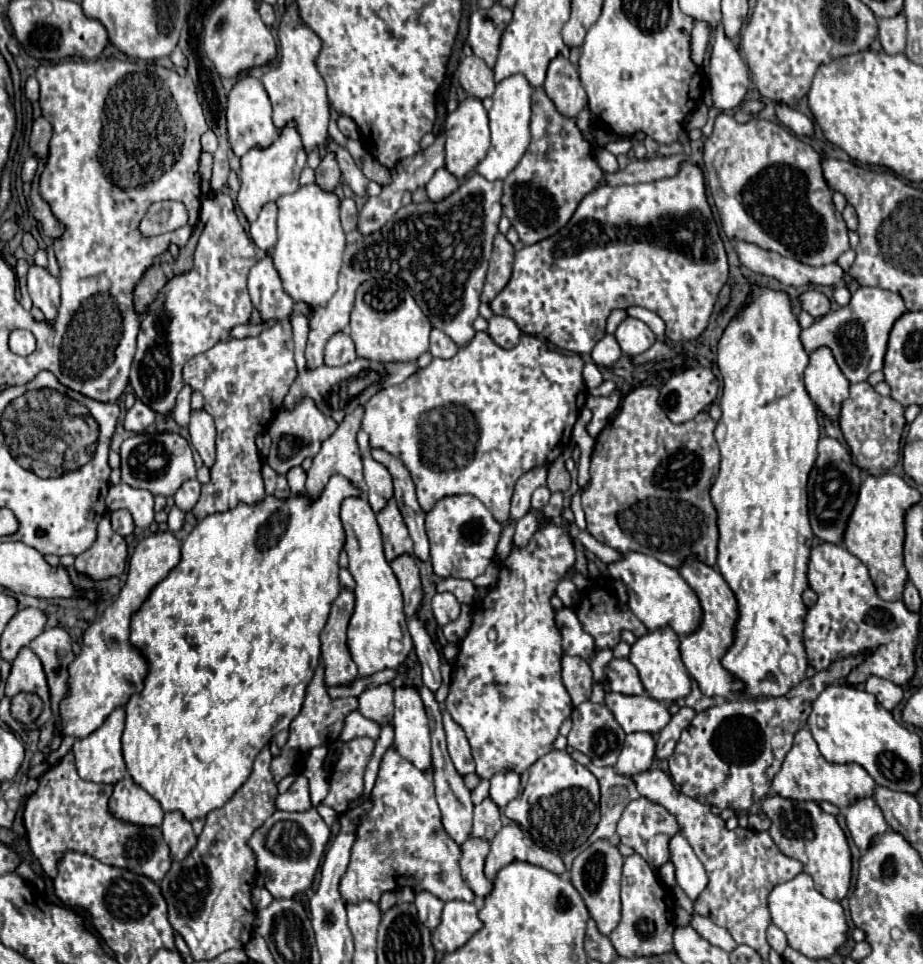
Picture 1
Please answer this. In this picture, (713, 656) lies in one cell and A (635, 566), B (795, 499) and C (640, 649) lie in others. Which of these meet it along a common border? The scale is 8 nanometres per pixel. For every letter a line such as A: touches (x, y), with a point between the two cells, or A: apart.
A: touches (698, 602)
B: touches (733, 631)
C: touches (682, 659)

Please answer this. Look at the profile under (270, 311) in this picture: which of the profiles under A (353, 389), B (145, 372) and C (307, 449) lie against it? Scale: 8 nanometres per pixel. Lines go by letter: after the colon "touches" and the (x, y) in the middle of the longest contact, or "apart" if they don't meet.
A: touches (294, 362)
B: touches (199, 354)
C: touches (272, 419)

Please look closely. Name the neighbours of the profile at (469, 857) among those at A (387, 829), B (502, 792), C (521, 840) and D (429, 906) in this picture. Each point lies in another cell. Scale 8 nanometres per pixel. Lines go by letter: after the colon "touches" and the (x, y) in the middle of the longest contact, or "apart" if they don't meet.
A: touches (463, 878)
B: apart
C: touches (484, 863)
D: apart

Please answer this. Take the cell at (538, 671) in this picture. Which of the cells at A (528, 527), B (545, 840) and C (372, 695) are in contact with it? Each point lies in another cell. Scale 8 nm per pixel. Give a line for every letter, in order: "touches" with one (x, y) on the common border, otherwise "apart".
A: touches (530, 537)
B: touches (539, 758)
C: apart

